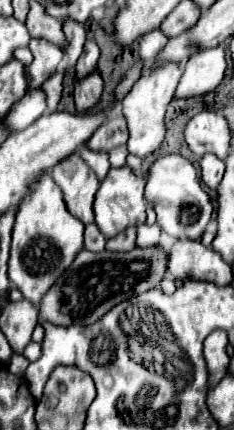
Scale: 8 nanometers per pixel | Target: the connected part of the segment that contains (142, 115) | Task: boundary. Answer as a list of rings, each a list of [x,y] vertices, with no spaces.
[[[164,65],[164,67],[150,67],[150,77],[144,77],[138,81],[138,85],[132,87],[132,91],[123,99],[123,114],[126,118],[128,133],[128,151],[136,157],[146,157],[150,153],[154,153],[156,149],[160,149],[160,145],[164,143],[164,135],[166,135],[166,127],[164,127],[164,115],[166,115],[166,107],[172,101],[174,89],[180,81],[182,75],[182,67],[180,65]]]

